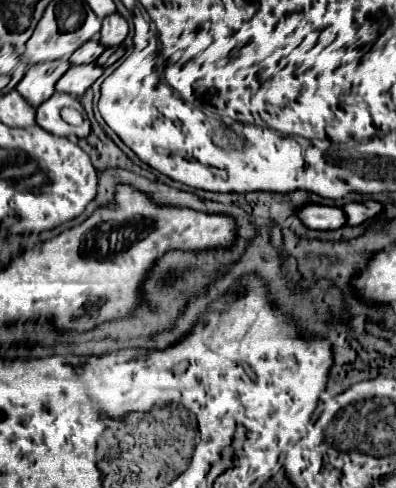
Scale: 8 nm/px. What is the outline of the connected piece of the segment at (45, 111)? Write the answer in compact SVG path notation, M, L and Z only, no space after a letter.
M54 93L48 101L44 101L44 103L36 109L36 123L38 123L44 131L48 131L48 133L52 133L52 135L64 135L64 137L72 137L72 139L88 137L88 133L90 133L90 123L88 123L88 119L84 119L84 123L78 125L78 127L70 127L70 125L62 119L62 115L60 115L60 111L62 111L64 107L72 107L72 109L84 113L84 109L82 109L82 105L80 105L80 101L78 101L76 97L66 95L66 93Z

